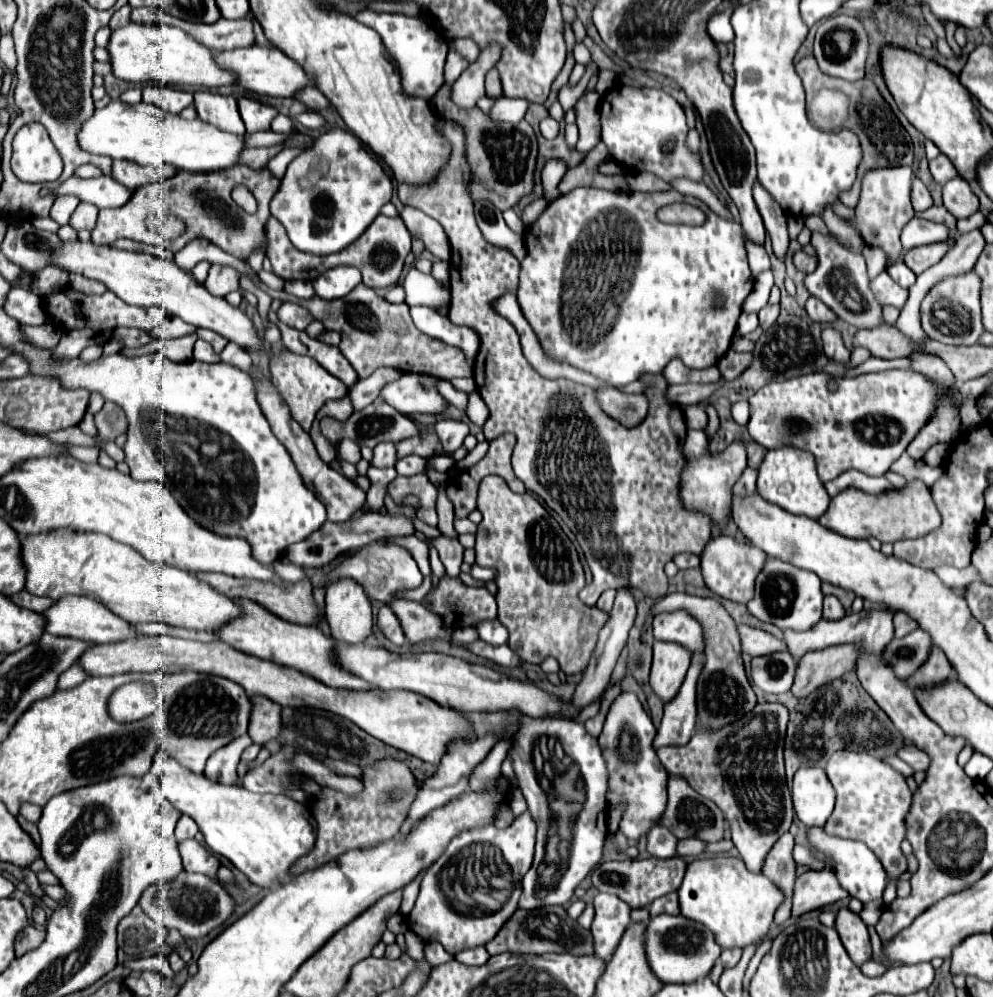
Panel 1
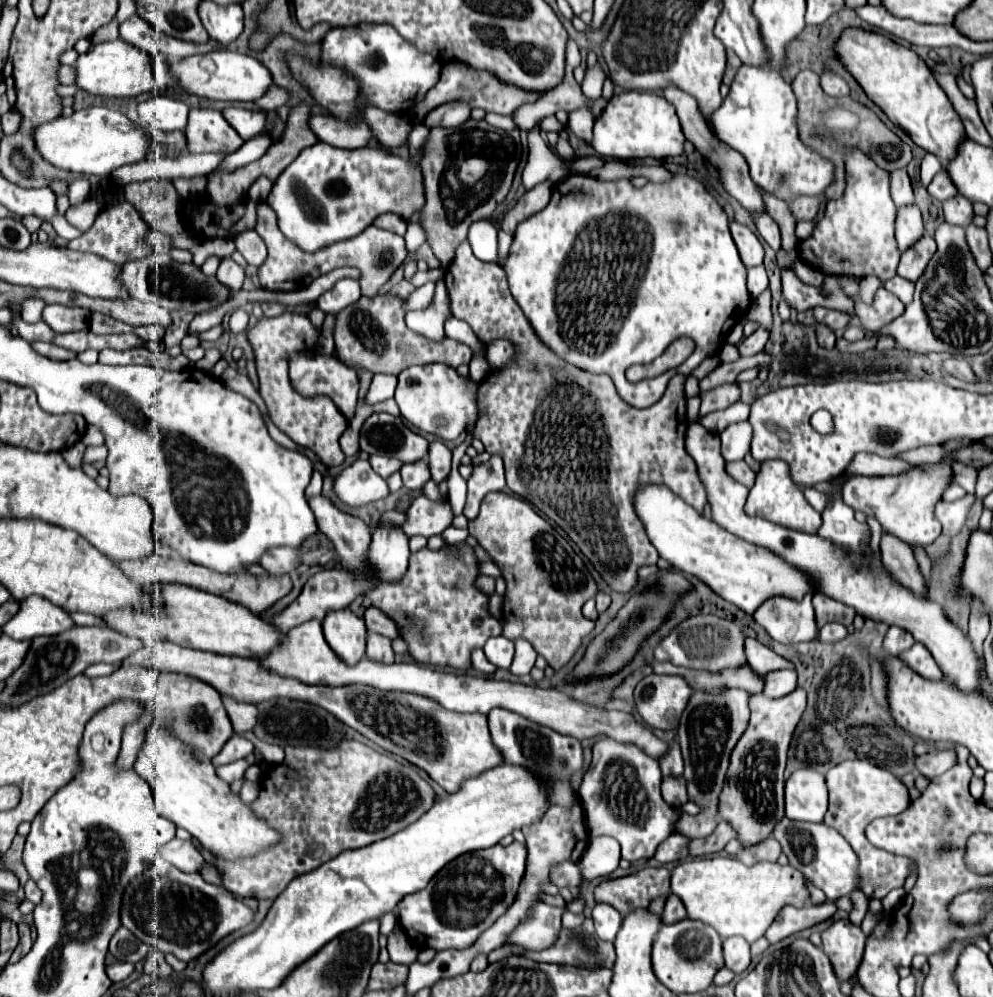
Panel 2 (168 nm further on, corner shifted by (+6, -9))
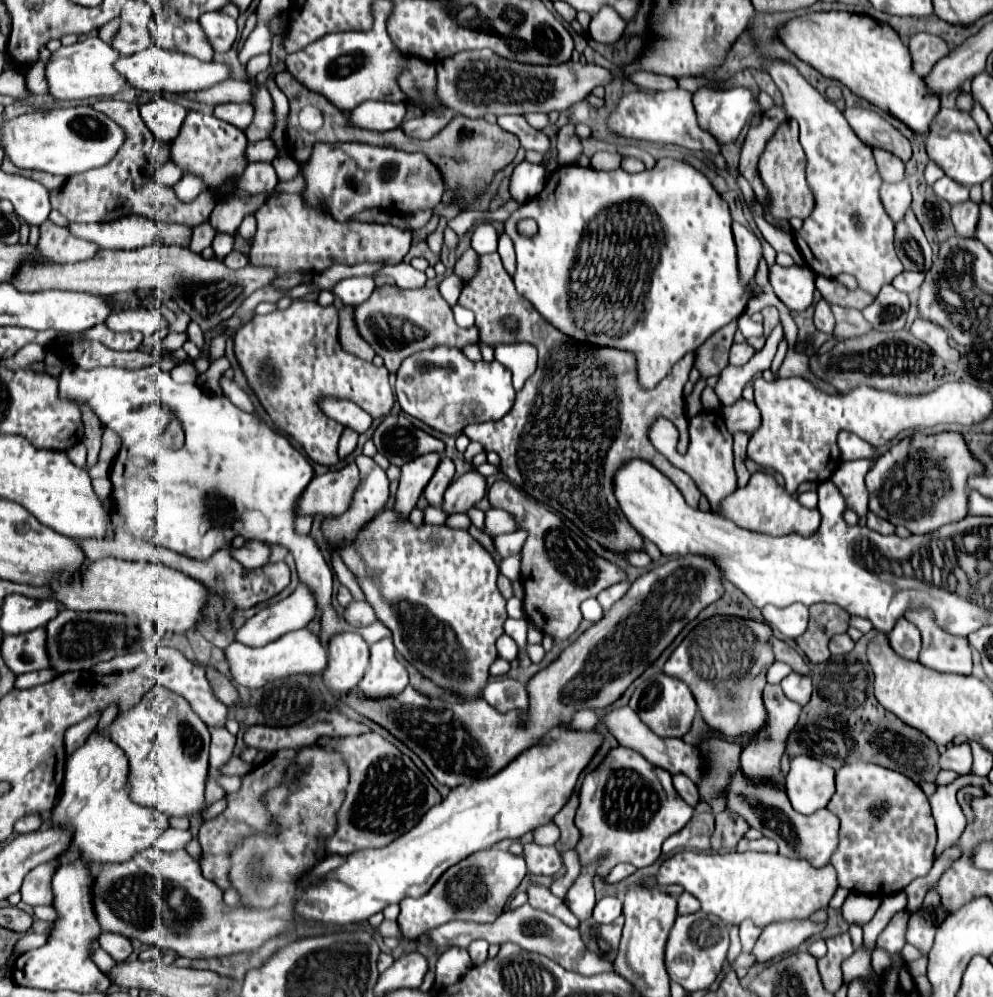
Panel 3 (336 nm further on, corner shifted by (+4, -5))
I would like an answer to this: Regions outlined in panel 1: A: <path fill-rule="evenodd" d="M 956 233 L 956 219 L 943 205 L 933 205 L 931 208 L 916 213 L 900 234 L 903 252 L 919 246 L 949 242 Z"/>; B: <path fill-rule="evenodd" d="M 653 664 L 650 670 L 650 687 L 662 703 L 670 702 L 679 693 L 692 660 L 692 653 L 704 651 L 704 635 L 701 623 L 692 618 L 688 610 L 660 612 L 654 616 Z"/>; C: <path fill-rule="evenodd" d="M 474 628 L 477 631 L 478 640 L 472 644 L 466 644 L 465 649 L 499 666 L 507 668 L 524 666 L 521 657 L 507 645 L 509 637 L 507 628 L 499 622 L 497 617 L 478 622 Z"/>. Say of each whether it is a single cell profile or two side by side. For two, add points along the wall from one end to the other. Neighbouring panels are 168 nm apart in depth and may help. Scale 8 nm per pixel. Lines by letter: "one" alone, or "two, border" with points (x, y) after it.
A: two, border (915, 216), (943, 222), (949, 227), (951, 235)
B: two, border (655, 641), (675, 640), (691, 653)
C: two, border (478, 639), (493, 645), (506, 644)

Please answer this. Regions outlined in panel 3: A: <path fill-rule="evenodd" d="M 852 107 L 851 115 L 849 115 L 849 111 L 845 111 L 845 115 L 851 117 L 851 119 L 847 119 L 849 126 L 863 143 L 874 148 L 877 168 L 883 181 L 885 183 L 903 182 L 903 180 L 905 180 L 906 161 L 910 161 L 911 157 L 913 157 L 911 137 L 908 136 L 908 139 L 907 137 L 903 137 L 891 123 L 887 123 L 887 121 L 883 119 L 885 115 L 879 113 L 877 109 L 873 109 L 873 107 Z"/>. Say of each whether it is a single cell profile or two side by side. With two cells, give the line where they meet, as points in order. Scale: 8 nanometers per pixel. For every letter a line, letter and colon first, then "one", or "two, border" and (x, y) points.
A: two, border (874, 148), (882, 148), (905, 162)

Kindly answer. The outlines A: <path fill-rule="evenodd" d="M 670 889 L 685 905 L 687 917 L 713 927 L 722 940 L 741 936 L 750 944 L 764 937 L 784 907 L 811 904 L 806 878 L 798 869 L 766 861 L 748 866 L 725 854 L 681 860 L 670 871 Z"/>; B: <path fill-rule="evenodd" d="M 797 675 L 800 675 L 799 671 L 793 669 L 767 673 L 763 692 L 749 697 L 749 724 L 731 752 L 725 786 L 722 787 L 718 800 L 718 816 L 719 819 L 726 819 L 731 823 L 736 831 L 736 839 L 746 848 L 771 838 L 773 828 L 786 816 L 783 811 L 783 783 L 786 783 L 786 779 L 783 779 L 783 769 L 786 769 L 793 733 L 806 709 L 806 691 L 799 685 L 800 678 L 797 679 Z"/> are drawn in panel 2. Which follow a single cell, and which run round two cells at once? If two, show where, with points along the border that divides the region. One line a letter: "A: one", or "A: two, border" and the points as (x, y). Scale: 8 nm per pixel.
A: one
B: two, border (799, 685), (787, 694), (777, 698), (772, 698), (762, 692)

